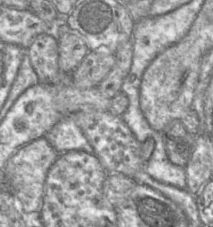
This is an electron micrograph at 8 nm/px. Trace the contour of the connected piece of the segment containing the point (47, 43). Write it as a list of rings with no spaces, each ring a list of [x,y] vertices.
[[[53,31],[38,35],[26,49],[30,62],[36,72],[39,83],[55,84],[61,81],[65,73],[58,65],[58,41]]]

